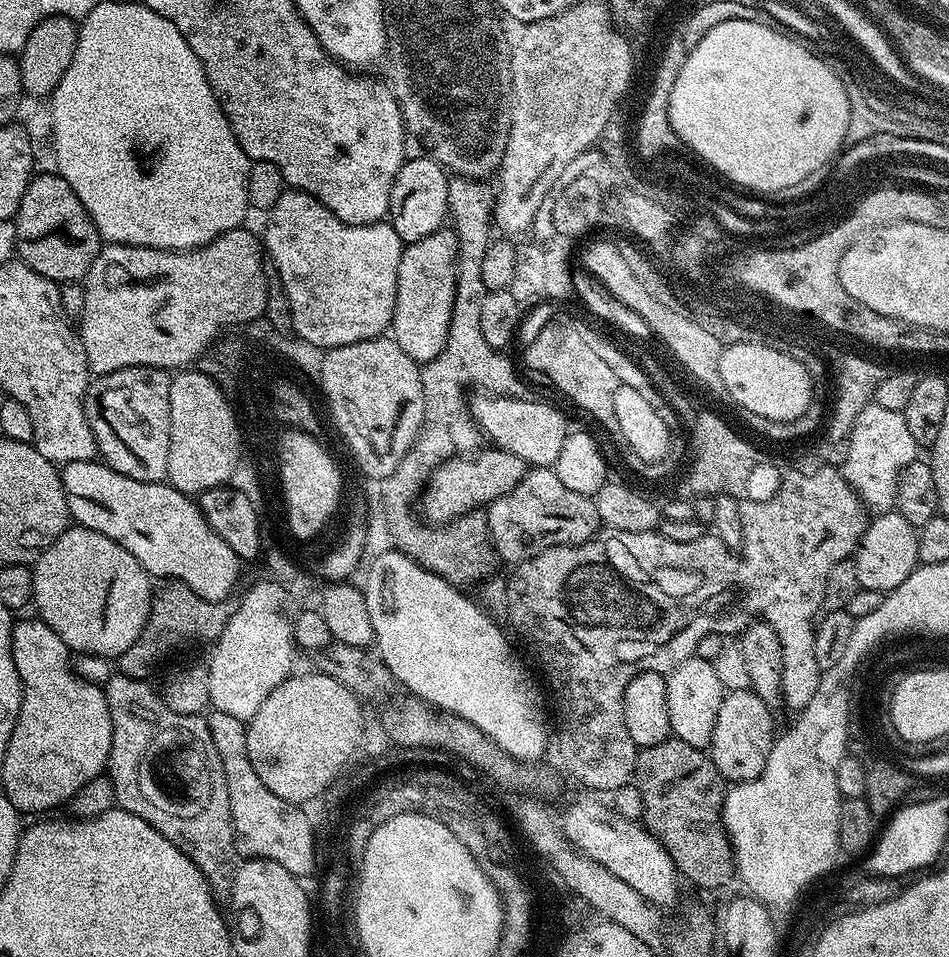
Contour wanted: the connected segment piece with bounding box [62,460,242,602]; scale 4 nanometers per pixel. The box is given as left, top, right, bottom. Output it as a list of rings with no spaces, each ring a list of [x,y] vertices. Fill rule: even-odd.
[[[96,460],[63,465],[62,479],[71,519],[79,527],[98,530],[106,534],[106,538],[118,542],[118,546],[130,550],[130,554],[134,554],[134,558],[138,558],[140,565],[153,577],[180,580],[190,586],[194,594],[207,600],[224,602],[229,599],[228,595],[240,576],[241,561],[234,550],[230,550],[230,546],[226,546],[226,542],[222,542],[222,538],[218,538],[215,530],[208,525],[200,513],[199,503],[191,495],[179,492],[167,482],[147,484],[126,478]]]

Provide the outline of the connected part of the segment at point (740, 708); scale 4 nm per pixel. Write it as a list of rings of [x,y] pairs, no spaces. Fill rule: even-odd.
[[[738,690],[725,695],[722,706],[718,706],[718,722],[714,722],[714,738],[710,745],[710,755],[714,766],[725,782],[732,784],[750,782],[754,778],[758,778],[762,774],[762,770],[766,770],[766,758],[770,758],[774,739],[772,716],[774,716],[773,709],[768,708],[766,702],[762,702],[762,698],[758,698],[758,694],[754,694],[750,690]]]

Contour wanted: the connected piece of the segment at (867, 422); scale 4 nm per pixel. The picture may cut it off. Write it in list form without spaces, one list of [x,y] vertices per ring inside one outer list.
[[[876,403],[867,404],[858,414],[852,432],[846,441],[845,460],[842,465],[844,483],[858,494],[869,513],[890,512],[896,506],[898,478],[906,466],[917,459],[918,446],[906,427],[906,418],[898,410],[886,410]]]

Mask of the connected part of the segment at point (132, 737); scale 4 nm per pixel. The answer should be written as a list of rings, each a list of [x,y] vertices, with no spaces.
[[[115,674],[103,685],[104,697],[112,719],[112,749],[108,755],[107,775],[116,791],[116,803],[130,814],[142,818],[154,830],[174,842],[202,870],[209,885],[227,885],[236,874],[238,857],[236,835],[230,818],[229,790],[226,789],[225,768],[214,747],[207,719],[203,715],[178,715],[151,688],[151,683],[131,680]]]

